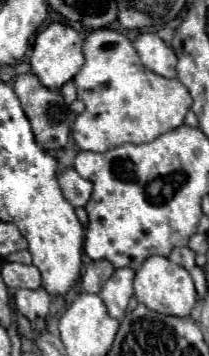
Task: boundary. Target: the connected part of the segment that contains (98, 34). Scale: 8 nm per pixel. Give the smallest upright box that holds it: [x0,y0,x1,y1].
[72,29,192,153]

